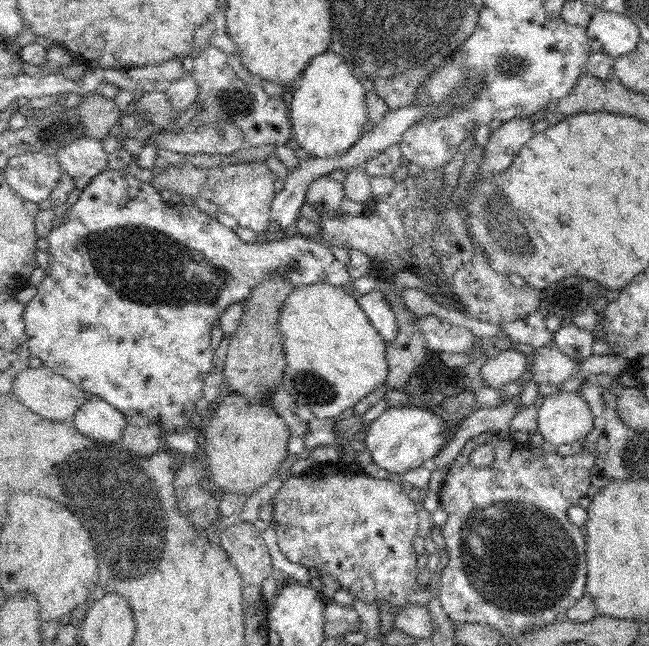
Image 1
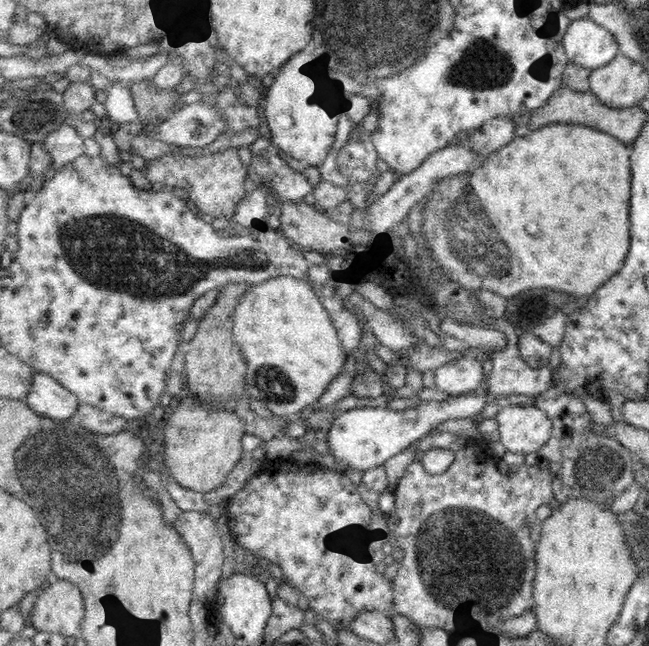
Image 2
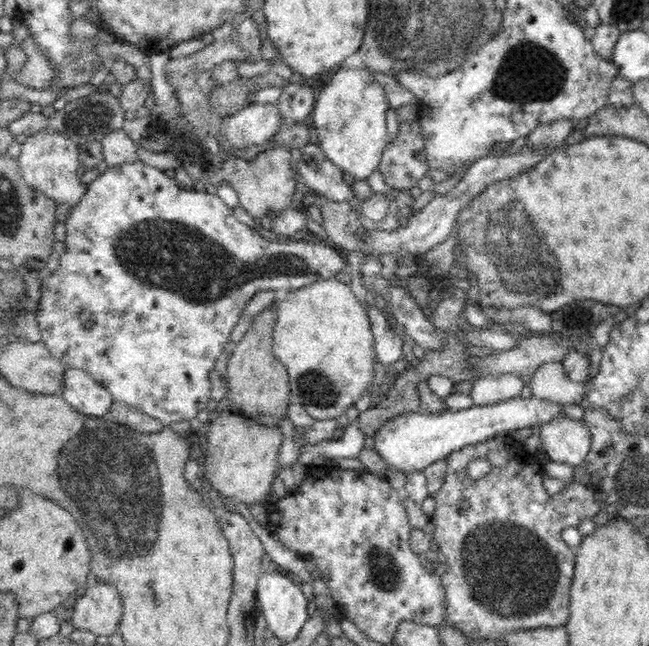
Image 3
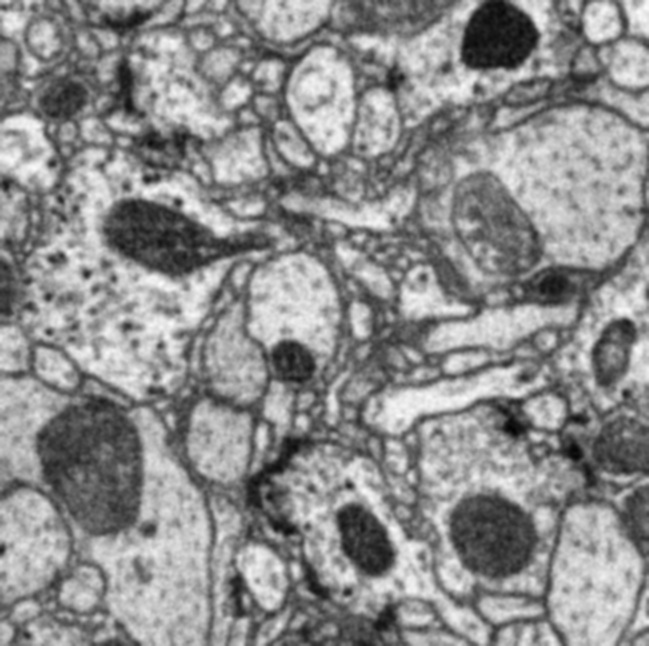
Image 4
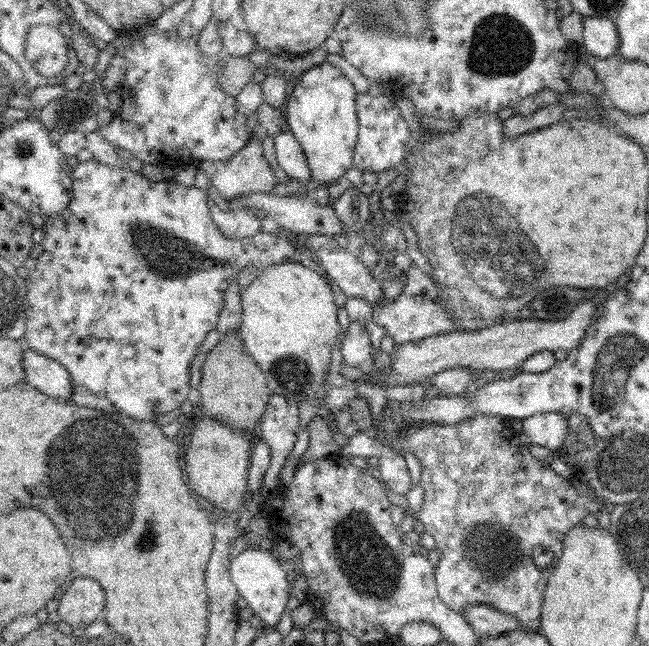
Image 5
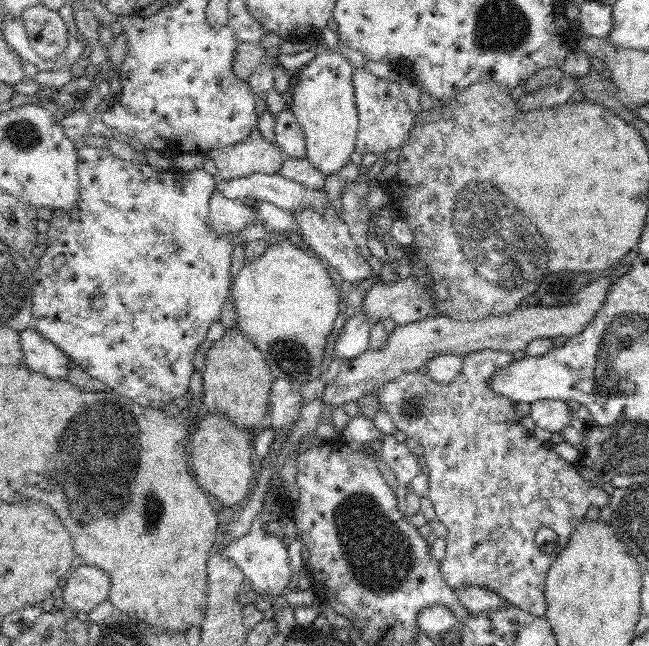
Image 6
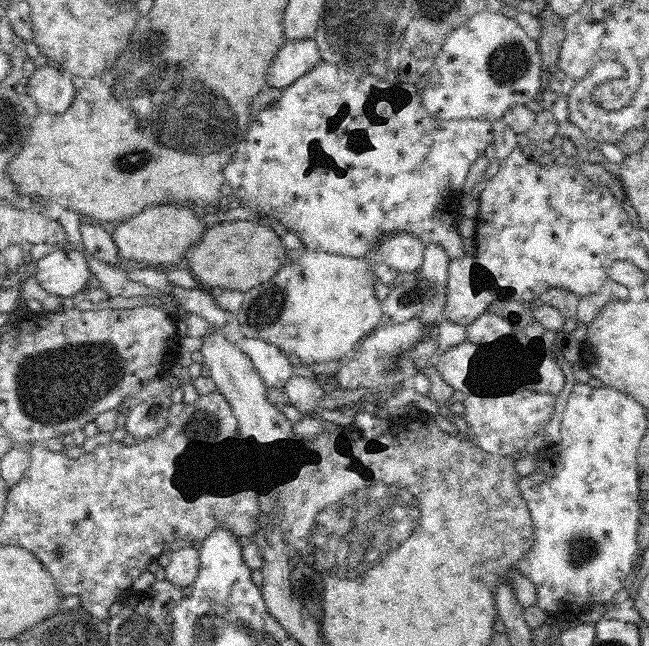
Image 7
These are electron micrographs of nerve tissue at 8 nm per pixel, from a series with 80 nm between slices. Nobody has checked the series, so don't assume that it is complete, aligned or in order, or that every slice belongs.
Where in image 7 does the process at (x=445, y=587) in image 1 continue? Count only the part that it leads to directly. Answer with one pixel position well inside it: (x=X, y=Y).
(x=111, y=512)

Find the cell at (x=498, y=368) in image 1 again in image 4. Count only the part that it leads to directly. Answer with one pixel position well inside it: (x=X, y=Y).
(x=458, y=363)

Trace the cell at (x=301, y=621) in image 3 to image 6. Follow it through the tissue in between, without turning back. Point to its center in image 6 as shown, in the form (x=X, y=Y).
(x=266, y=561)

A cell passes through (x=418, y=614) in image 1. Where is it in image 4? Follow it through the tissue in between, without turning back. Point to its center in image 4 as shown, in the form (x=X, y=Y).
(x=417, y=614)

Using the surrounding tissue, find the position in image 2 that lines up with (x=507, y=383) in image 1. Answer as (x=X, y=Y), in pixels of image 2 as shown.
(x=466, y=389)

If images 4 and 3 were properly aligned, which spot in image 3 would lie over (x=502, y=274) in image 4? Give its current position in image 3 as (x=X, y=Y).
(x=529, y=306)

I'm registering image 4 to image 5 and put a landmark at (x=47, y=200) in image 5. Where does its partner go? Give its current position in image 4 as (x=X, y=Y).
(x=47, y=186)

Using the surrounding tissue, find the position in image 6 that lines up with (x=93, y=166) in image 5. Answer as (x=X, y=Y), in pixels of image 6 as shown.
(x=93, y=152)

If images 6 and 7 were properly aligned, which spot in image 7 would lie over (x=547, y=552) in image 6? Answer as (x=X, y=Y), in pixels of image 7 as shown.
(x=47, y=550)

